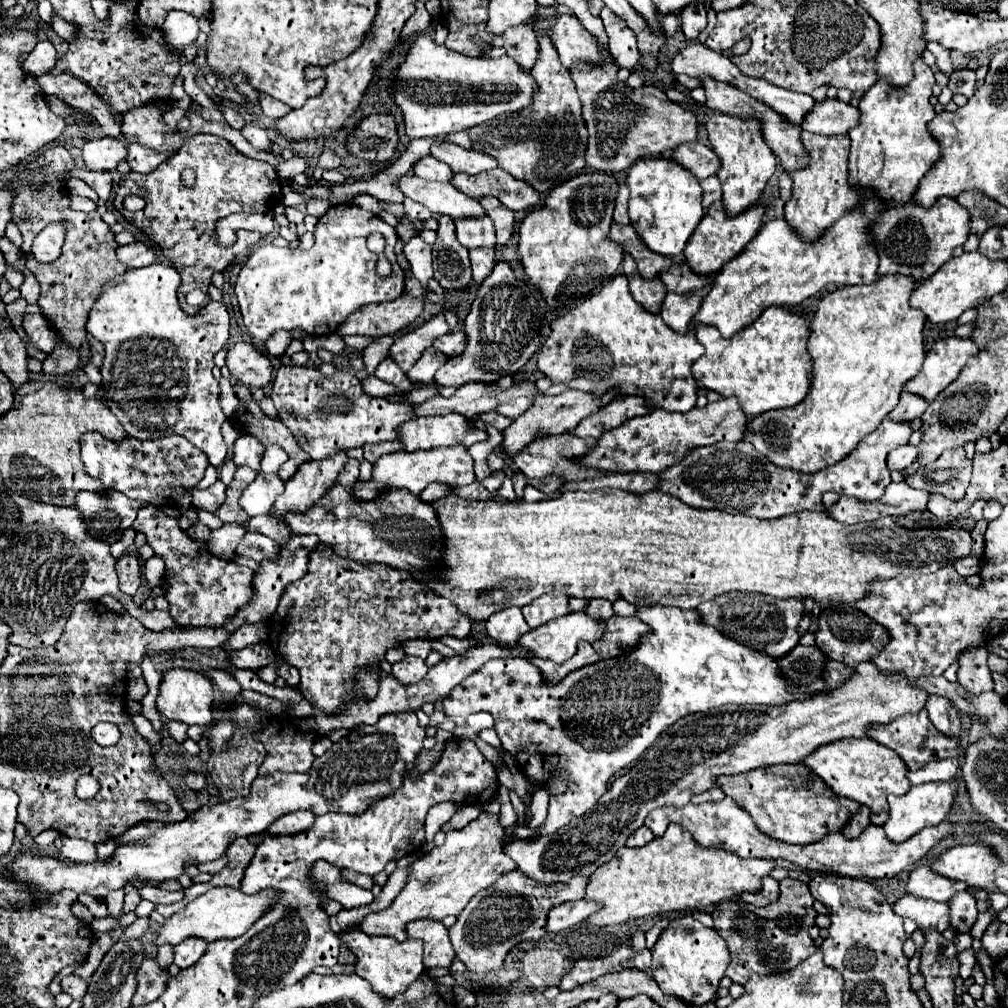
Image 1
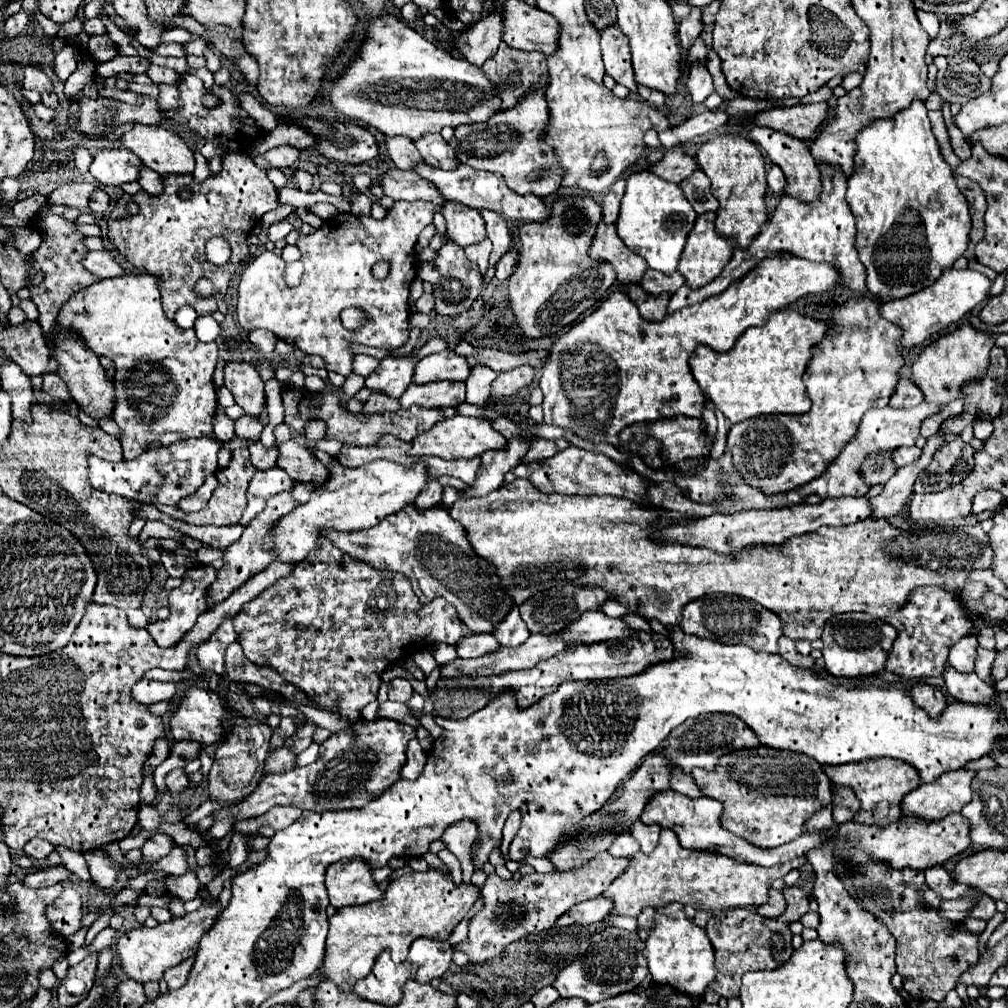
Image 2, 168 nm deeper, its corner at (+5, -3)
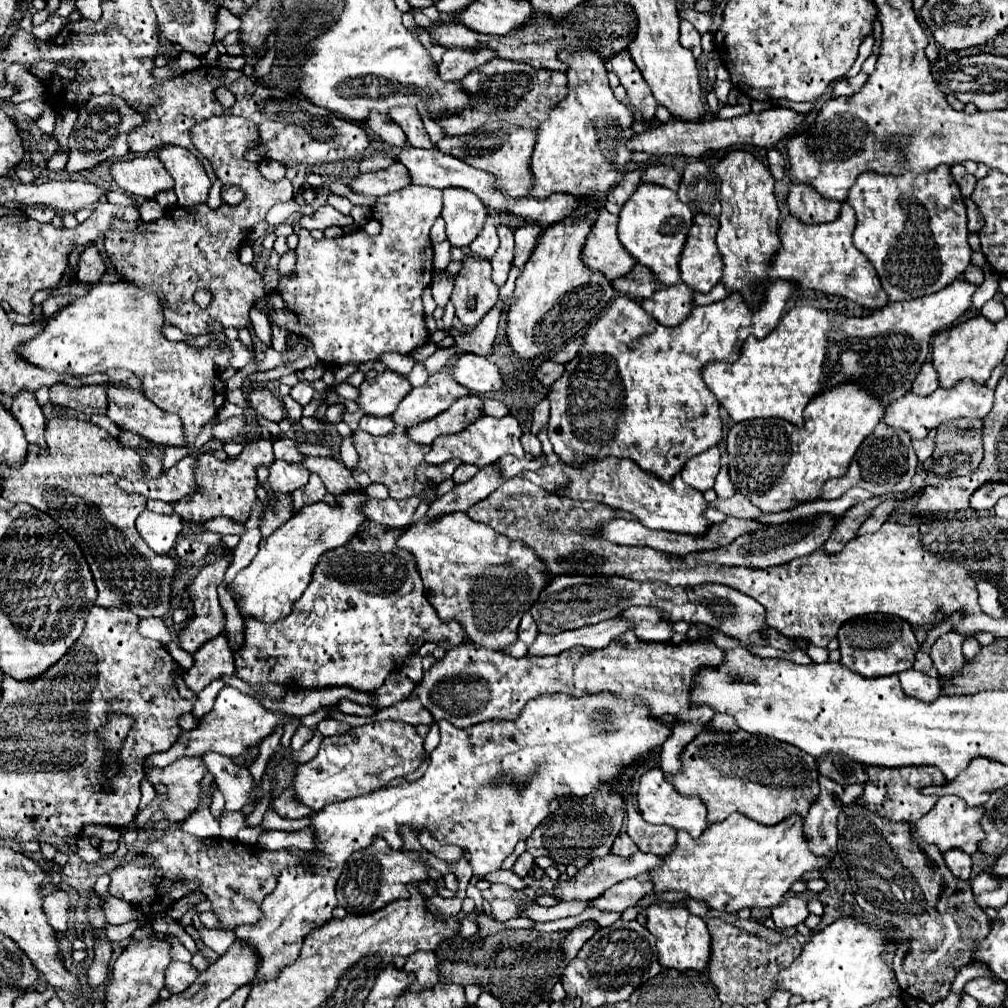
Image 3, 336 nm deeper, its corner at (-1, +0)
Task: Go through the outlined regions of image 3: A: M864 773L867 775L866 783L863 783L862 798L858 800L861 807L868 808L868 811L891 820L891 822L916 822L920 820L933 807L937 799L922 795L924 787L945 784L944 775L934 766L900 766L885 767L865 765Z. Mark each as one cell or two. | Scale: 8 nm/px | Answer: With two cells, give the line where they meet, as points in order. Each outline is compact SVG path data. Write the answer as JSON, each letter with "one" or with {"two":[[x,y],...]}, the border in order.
{"A":"one"}

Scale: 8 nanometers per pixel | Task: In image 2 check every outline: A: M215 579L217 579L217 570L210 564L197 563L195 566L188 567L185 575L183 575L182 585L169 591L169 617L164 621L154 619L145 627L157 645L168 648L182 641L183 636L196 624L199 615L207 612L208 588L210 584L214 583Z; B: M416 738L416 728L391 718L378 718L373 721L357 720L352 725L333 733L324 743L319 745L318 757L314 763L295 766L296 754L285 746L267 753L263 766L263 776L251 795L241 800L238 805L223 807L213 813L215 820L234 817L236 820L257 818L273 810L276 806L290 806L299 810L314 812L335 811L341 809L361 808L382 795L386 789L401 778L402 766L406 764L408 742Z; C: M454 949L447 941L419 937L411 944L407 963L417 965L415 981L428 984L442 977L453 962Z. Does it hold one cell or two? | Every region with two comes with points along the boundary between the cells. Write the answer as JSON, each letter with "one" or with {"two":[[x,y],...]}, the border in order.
{"A":"one","B":{"two":[[295,766],[283,772],[263,774]]},"C":"one"}

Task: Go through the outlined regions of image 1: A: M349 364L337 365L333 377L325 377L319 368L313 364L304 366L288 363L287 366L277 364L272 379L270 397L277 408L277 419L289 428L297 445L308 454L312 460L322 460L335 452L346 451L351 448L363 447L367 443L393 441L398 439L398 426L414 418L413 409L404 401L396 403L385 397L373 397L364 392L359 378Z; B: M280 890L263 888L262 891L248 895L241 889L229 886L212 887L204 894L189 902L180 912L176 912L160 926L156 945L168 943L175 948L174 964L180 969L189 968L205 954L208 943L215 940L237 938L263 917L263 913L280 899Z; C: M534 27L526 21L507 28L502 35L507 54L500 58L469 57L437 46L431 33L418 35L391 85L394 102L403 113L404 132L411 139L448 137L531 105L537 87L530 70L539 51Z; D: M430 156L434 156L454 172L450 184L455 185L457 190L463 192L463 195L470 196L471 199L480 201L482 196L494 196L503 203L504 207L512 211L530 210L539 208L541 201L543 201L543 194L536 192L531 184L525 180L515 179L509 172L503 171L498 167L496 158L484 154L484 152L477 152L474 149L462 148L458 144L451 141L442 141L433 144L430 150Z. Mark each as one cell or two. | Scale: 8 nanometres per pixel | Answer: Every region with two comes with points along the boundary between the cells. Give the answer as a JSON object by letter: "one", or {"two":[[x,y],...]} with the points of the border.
{"A":"one","B":{"two":[[207,943],[201,938],[190,936],[174,946]]},"C":{"two":[[506,55],[513,58],[524,70],[529,71]]},"D":{"two":[[497,167],[473,174],[454,173]]}}

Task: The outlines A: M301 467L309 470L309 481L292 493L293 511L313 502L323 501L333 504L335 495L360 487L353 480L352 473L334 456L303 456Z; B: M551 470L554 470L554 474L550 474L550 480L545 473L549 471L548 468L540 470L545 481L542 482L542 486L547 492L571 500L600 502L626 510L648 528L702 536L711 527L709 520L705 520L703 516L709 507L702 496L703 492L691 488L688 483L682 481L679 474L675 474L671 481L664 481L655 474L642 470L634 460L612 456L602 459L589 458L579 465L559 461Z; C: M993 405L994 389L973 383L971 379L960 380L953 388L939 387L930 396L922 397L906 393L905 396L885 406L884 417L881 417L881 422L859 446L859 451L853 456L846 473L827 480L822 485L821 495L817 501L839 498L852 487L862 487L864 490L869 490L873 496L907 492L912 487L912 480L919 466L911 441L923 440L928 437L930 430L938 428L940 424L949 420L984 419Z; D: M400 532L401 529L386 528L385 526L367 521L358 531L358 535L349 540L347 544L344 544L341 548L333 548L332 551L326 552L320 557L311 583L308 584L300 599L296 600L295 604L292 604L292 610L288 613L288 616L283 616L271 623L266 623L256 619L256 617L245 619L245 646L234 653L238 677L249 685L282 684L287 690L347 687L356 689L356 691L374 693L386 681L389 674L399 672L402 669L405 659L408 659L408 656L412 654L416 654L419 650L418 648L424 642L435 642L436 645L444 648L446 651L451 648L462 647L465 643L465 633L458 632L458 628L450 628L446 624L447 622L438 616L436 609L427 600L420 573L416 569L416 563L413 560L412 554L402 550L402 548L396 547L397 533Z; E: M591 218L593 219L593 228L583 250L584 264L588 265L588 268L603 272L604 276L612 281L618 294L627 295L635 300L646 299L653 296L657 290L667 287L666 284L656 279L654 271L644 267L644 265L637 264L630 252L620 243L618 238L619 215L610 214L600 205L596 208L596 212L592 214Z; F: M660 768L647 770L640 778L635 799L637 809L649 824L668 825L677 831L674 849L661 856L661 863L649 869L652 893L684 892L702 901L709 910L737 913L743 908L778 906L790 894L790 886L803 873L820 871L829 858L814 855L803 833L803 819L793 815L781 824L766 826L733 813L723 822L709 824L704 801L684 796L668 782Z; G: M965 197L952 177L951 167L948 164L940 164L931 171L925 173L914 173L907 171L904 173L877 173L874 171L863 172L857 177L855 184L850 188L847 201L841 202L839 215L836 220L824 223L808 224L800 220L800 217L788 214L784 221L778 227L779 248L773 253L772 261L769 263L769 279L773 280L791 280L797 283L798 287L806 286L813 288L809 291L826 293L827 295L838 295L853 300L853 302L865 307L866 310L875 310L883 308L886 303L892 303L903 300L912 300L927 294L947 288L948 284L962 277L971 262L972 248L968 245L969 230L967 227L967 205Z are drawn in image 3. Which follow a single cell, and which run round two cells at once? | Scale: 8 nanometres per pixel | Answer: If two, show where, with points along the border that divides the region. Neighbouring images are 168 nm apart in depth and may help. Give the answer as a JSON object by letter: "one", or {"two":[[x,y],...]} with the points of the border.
{"A":{"two":[[311,473],[315,473],[321,479],[323,485],[334,495]]},"B":"one","C":{"two":[[881,422],[899,428],[911,440]]},"D":"one","E":{"two":[[636,263],[622,276],[610,280]]},"F":{"two":[[709,824],[697,837],[693,837],[683,828],[677,831]]},"G":{"two":[[846,201],[854,210],[856,218],[852,232],[852,243],[872,265],[889,302]]}}

